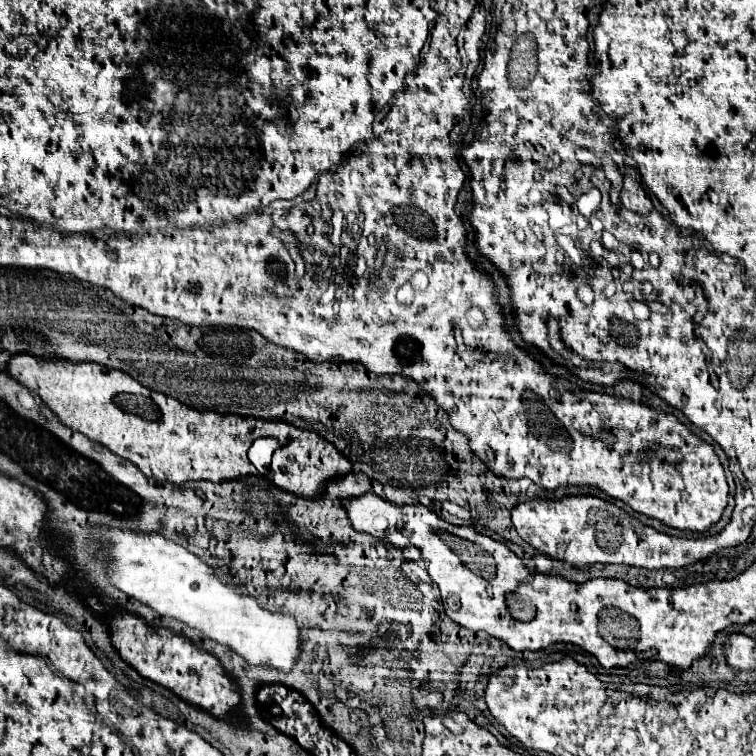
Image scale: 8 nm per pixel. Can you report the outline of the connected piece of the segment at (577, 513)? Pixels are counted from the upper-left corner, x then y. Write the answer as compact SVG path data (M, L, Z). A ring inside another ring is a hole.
M566 495L554 501L532 499L518 503L512 509L512 523L518 535L536 551L554 559L564 559L574 567L584 567L592 563L624 563L646 569L678 569L698 559L706 559L724 547L748 539L748 535L728 535L726 531L724 535L710 535L698 539L670 537L666 533L656 531L654 527L642 525L614 503L592 495Z

